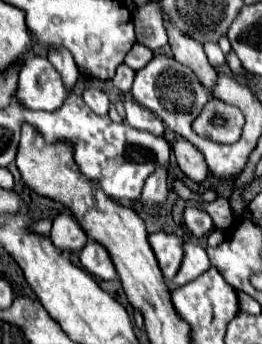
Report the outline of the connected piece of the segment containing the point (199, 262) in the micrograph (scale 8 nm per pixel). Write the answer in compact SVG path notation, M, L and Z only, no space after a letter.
M194 240L186 241L184 243L184 261L182 261L182 267L176 273L176 277L172 281L168 281L168 289L174 291L174 289L186 285L188 281L192 281L198 275L202 275L208 267L210 267L210 261L208 261L206 251Z

